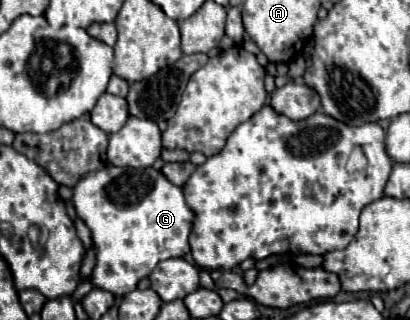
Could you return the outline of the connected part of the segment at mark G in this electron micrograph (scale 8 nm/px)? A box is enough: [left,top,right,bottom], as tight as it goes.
[72,165,196,297]

